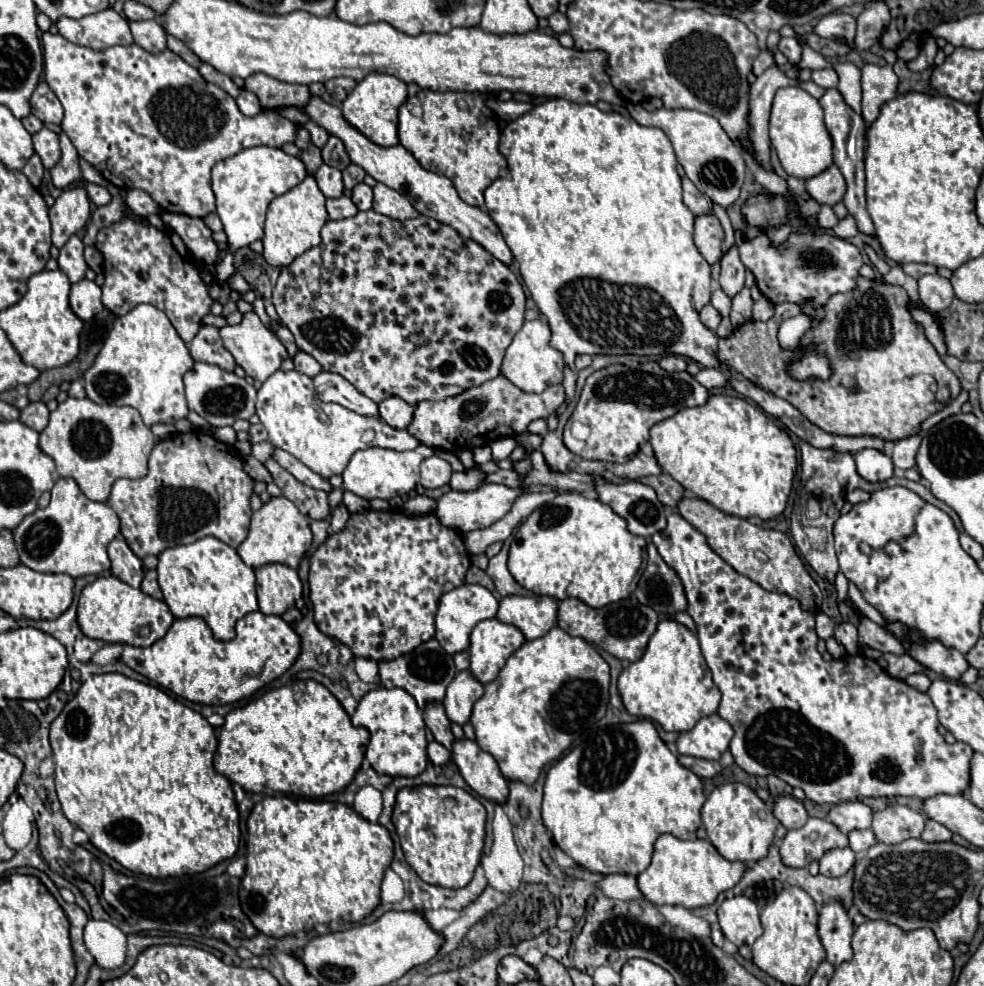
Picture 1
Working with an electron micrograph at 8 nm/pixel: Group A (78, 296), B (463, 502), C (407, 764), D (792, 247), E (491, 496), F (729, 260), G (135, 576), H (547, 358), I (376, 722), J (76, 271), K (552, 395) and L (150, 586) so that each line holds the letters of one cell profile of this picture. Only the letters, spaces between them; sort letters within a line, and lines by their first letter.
A
B E
C I
D
F
G
H
J
K
L

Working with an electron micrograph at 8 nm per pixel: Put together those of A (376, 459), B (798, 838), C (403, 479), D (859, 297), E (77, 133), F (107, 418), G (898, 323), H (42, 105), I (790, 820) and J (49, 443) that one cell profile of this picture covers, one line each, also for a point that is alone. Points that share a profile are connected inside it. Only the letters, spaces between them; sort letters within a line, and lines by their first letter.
A C
B
D G
E
F J
H
I

